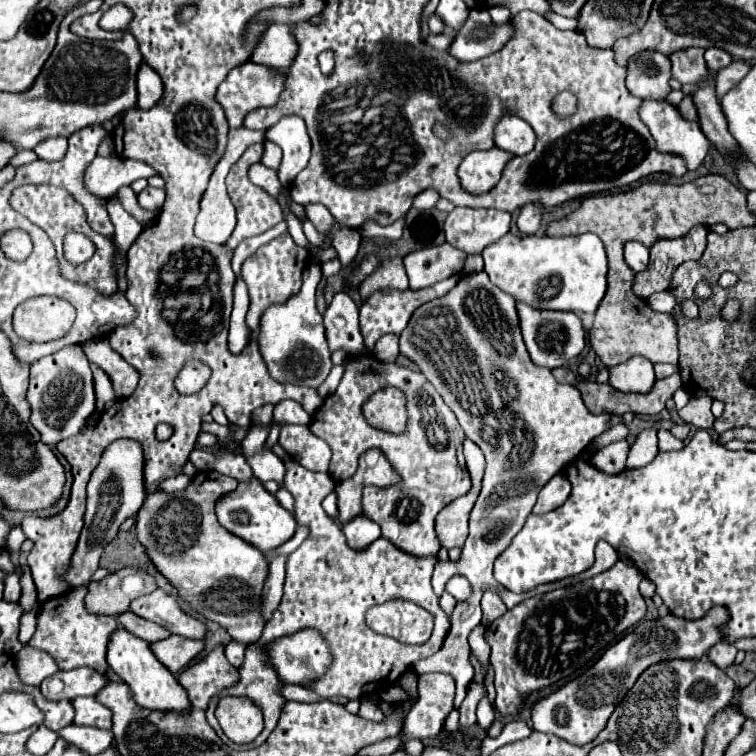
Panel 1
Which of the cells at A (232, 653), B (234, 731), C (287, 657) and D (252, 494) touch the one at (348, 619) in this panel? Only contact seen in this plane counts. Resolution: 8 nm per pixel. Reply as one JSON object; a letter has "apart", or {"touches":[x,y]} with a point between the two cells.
{"A":{"touches":[243,657]},"B":{"touches":[262,715]},"C":{"touches":[291,635]},"D":{"touches":[294,519]}}

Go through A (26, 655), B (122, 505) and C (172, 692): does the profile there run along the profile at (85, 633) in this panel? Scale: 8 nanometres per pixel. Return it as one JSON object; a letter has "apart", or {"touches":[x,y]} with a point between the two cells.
{"A":{"touches":[46,653]},"B":{"touches":[78,586]},"C":{"touches":[107,645]}}

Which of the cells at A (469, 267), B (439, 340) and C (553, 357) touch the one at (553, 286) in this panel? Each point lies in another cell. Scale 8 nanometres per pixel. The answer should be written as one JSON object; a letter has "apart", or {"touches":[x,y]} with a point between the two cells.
{"A":{"touches":[483,260]},"B":{"touches":[503,290]},"C":{"touches":[545,309]}}

